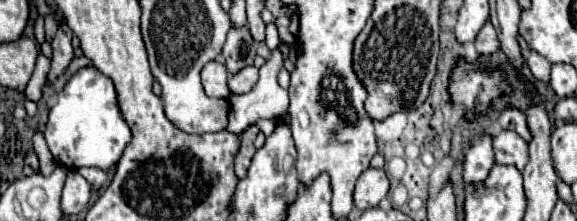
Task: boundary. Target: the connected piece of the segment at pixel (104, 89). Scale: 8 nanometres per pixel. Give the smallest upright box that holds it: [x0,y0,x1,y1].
[44,66,132,172]

